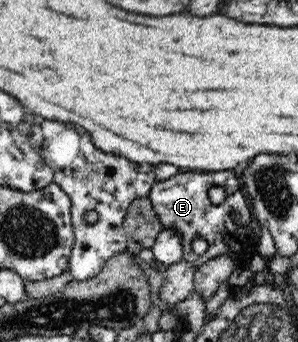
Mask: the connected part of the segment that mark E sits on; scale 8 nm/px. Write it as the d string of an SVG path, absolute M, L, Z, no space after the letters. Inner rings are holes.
M182 170L167 180L155 181L151 187L149 199L151 205L165 229L177 229L181 233L181 245L183 245L183 260L193 263L195 268L205 264L211 257L225 254L229 255L235 266L241 262L247 262L255 254L258 254L258 243L251 242L251 219L253 212L249 198L242 190L239 170L224 170L217 172L200 172ZM214 184L219 184L227 190L227 200L221 204L211 204L208 190ZM236 214L239 224L235 224L231 216ZM200 236L207 240L208 248L203 254L196 254L191 248L193 239Z

